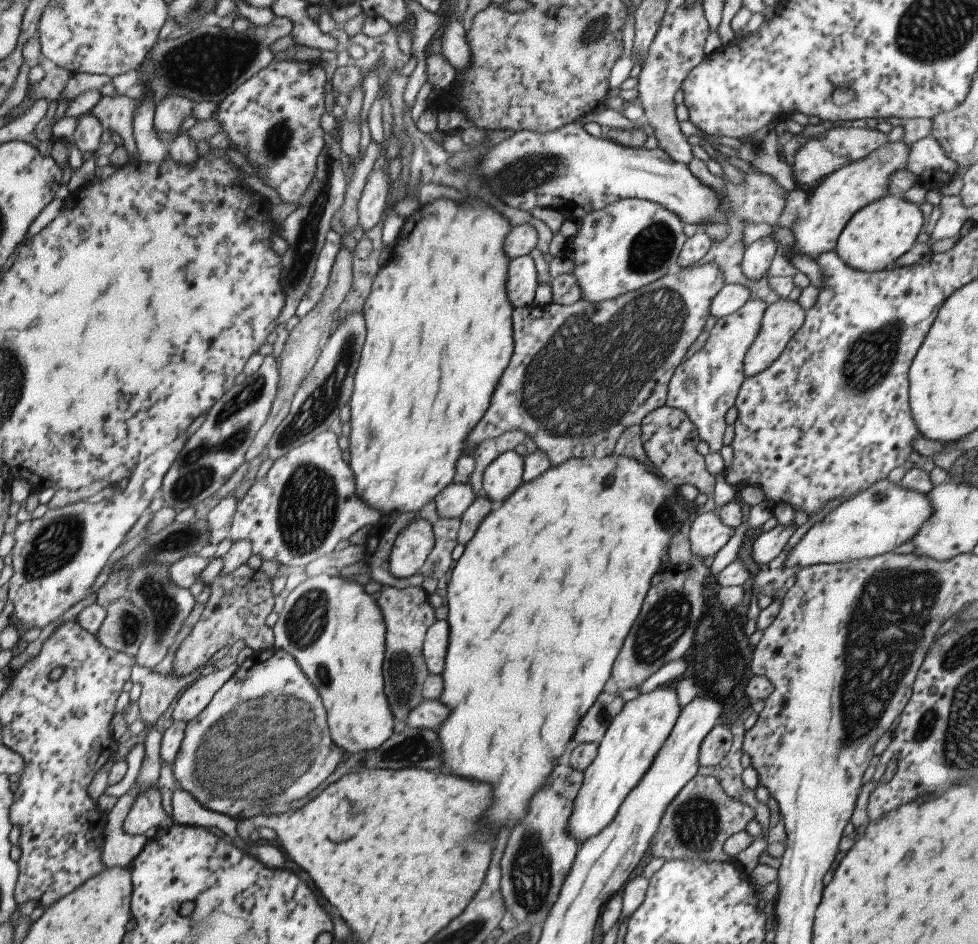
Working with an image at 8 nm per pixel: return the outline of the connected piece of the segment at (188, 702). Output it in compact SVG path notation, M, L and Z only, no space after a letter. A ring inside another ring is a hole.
M234 662L222 670L209 669L200 680L190 684L176 702L172 712L174 721L189 723L196 718L210 704L218 689L232 678L238 667L238 664Z

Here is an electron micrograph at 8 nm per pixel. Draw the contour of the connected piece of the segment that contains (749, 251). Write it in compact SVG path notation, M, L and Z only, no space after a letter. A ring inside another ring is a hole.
M772 235L762 237L746 246L742 259L742 272L746 274L746 278L764 278L768 274L776 250L777 242Z

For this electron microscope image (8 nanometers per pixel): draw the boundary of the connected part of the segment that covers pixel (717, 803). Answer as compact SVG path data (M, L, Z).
M697 774L666 808L648 852L651 852L653 858L663 858L665 861L734 861L726 854L724 843L733 834L745 830L752 818L755 818L755 812L751 806L730 798L713 776Z

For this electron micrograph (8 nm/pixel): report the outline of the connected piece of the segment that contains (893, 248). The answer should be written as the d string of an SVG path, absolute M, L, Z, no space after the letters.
M886 195L856 211L840 233L835 251L840 260L854 270L885 271L915 245L918 234L923 231L924 222L919 204Z

